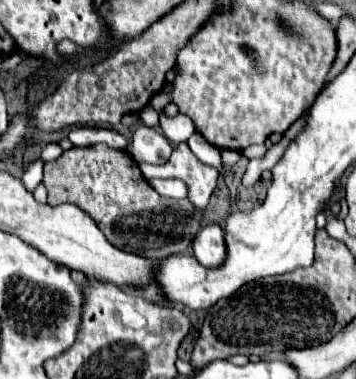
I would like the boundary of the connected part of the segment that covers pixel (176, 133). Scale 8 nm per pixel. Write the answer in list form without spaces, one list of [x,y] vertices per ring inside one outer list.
[[[162,111],[160,113],[160,129],[162,129],[162,133],[166,135],[168,141],[182,143],[182,141],[188,141],[188,137],[196,131],[196,125],[188,115],[178,113],[176,117],[168,117]]]

